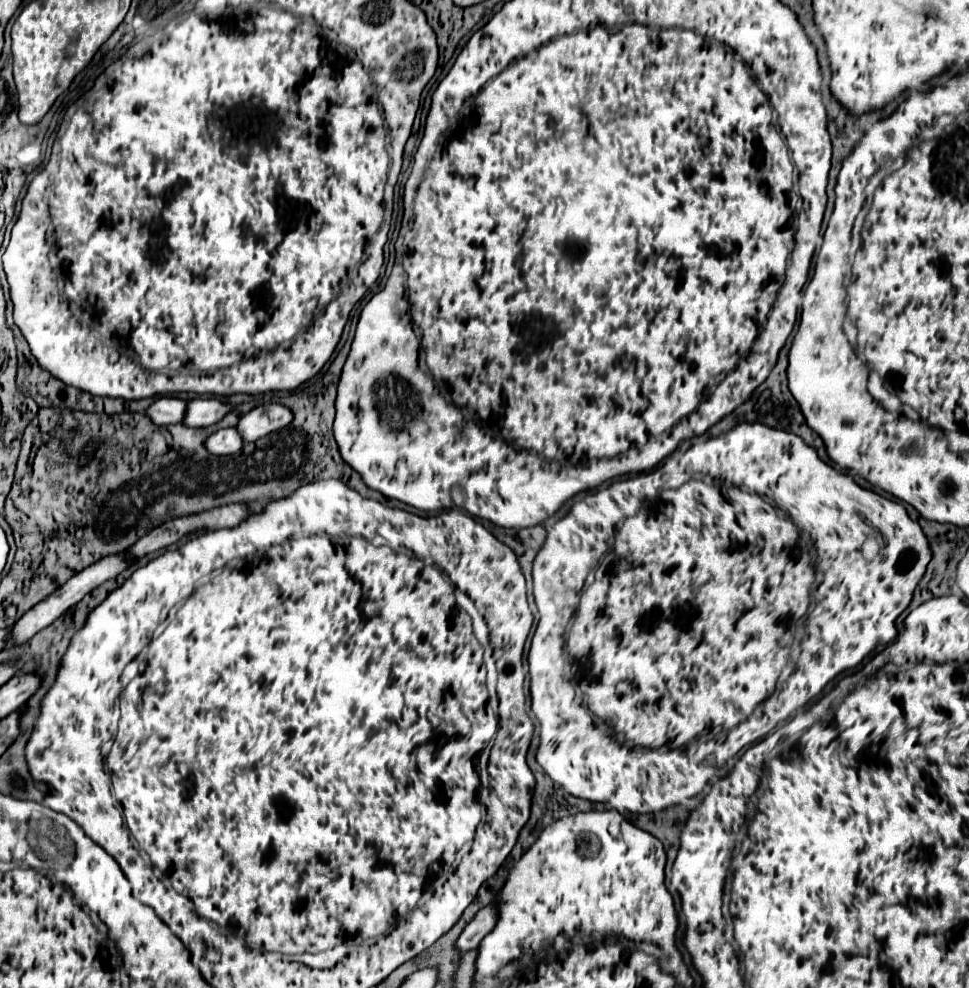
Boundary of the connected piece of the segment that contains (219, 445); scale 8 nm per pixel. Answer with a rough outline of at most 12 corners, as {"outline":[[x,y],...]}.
{"outline":[[235,428],[217,430],[205,440],[211,454],[235,454],[243,440]]}

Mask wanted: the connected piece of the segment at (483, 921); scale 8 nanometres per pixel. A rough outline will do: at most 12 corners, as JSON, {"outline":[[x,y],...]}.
{"outline":[[485,906],[455,942],[459,952],[479,946],[495,926],[497,910]]}

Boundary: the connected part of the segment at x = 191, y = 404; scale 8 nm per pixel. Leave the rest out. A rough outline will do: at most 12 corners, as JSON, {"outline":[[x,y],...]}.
{"outline":[[215,398],[187,402],[181,424],[189,428],[219,422],[231,406]]}

